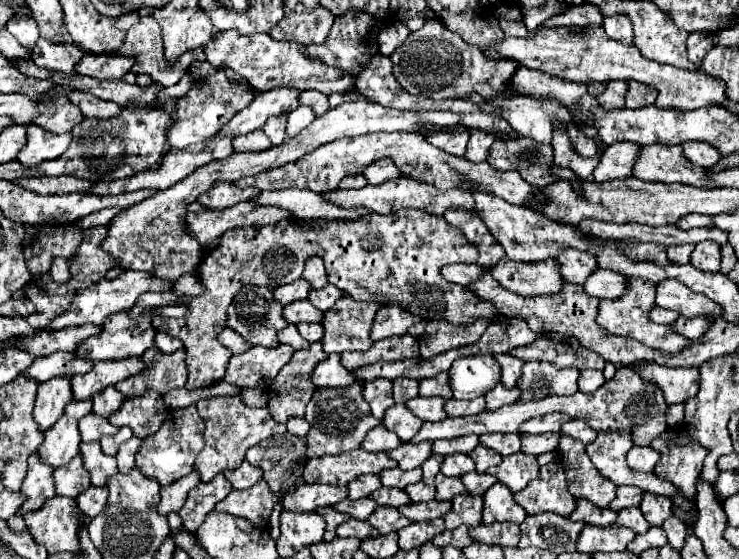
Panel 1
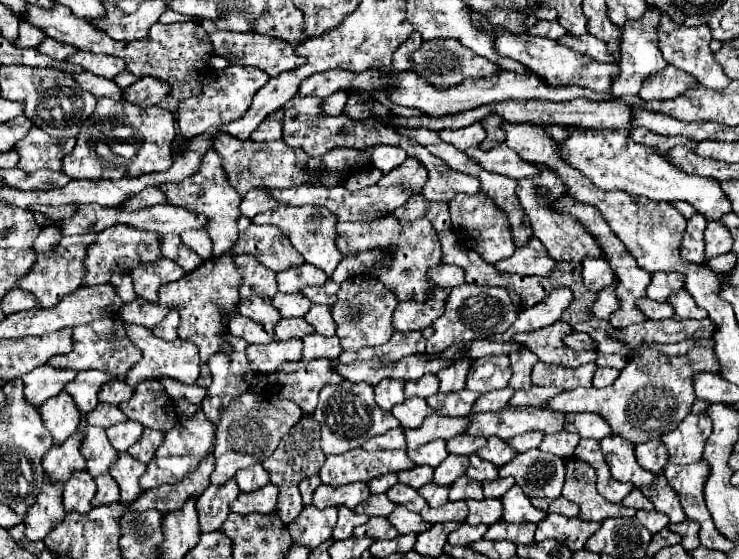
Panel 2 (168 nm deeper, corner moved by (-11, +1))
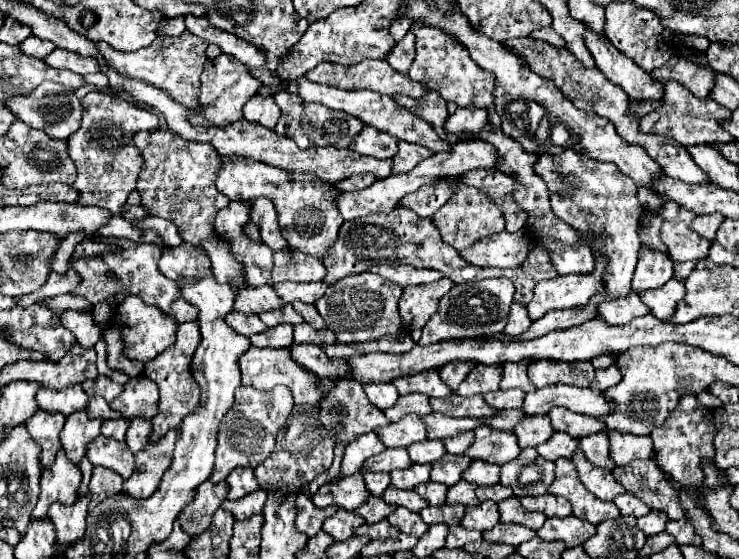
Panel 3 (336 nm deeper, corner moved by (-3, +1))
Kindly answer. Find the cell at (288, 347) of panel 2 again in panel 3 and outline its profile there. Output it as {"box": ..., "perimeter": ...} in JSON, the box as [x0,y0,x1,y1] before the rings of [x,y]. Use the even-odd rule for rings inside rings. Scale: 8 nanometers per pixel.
{"box":[250,324,294,348],"perimeter":[[[280,324],[280,326],[268,328],[266,332],[252,334],[250,342],[252,342],[252,346],[258,346],[258,348],[264,348],[264,346],[286,348],[286,346],[290,346],[294,342],[294,338],[292,338],[292,326]]]}

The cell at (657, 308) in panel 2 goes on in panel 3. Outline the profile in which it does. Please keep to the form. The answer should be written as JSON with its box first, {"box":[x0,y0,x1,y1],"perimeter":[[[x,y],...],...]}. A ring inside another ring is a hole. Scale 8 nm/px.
{"box":[596,292,648,326],"perimeter":[[[630,292],[624,298],[616,298],[616,300],[608,300],[608,302],[600,302],[600,306],[596,306],[596,318],[600,318],[602,322],[610,324],[610,326],[622,326],[628,324],[630,320],[648,314],[648,306],[642,304],[642,300],[638,298],[636,292]]]}

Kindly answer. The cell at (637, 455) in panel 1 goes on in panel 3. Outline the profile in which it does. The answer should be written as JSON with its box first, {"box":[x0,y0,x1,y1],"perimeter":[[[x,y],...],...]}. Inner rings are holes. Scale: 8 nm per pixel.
{"box":[606,430,652,466],"perimeter":[[[606,430],[610,440],[610,454],[616,466],[626,466],[638,458],[652,456],[652,438],[650,436],[634,436],[634,434],[616,434],[616,430]]]}

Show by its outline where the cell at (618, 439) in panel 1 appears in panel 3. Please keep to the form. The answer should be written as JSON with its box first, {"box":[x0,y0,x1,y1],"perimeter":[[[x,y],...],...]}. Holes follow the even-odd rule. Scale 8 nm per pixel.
{"box":[578,432,616,470],"perimeter":[[[604,432],[584,436],[578,442],[580,442],[580,450],[588,458],[588,462],[592,462],[594,466],[600,466],[600,468],[608,468],[608,470],[616,468],[616,464],[608,458],[608,446],[610,444],[608,444],[608,436]]]}

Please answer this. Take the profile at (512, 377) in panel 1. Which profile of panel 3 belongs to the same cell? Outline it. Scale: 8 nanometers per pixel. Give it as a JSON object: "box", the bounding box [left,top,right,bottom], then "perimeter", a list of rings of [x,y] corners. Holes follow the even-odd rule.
{"box":[500,362,536,392],"perimeter":[[[504,362],[502,364],[502,370],[504,370],[504,376],[502,376],[502,382],[500,382],[500,390],[510,390],[510,388],[520,388],[524,392],[532,392],[536,386],[532,386],[530,378],[526,376],[526,368],[528,368],[530,362]]]}

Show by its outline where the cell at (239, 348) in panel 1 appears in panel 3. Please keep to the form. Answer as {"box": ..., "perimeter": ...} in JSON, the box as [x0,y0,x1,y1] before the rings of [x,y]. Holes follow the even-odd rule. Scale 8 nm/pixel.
{"box":[226,312,266,336],"perimeter":[[[230,312],[226,316],[226,322],[238,332],[238,334],[244,334],[244,336],[252,336],[252,334],[258,334],[258,332],[264,332],[266,326],[264,322],[256,316],[256,314],[240,314],[240,312]]]}

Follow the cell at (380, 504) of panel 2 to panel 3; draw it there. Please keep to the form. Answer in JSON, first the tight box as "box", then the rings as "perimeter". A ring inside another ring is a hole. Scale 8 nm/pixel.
{"box":[356,496,394,524],"perimeter":[[[370,496],[368,502],[362,504],[362,506],[356,510],[356,514],[360,514],[368,524],[376,524],[376,522],[388,518],[388,514],[390,514],[392,510],[394,510],[394,506],[386,504],[382,498]]]}

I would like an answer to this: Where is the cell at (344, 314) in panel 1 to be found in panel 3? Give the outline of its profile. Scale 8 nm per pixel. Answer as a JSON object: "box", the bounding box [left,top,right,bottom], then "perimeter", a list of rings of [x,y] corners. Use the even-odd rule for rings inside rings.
{"box":[314,274,402,342],"perimeter":[[[356,274],[340,278],[340,282],[328,286],[328,294],[324,294],[314,306],[330,328],[336,334],[338,342],[364,342],[378,340],[388,334],[396,334],[402,330],[402,318],[398,312],[398,298],[402,288],[380,278],[378,274]]]}

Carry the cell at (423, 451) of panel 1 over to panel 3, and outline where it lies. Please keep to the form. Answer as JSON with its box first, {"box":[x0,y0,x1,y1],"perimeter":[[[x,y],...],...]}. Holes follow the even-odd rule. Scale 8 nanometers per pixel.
{"box":[408,440,444,464],"perimeter":[[[424,440],[424,442],[416,442],[412,446],[408,446],[408,454],[412,458],[412,462],[416,464],[430,464],[436,462],[438,458],[444,456],[444,444],[442,440]]]}

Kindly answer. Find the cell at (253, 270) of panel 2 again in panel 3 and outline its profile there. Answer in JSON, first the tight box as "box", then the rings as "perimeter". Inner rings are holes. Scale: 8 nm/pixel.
{"box":[134,128,242,284],"perimeter":[[[162,128],[138,132],[134,144],[144,158],[136,188],[140,192],[142,206],[148,210],[148,214],[170,220],[178,226],[182,240],[204,248],[212,260],[214,276],[218,282],[228,284],[230,280],[242,276],[242,266],[230,256],[228,244],[214,234],[212,226],[216,212],[230,204],[230,200],[216,190],[216,174],[222,166],[218,152],[208,144],[182,140],[178,134],[172,134],[170,130]]]}

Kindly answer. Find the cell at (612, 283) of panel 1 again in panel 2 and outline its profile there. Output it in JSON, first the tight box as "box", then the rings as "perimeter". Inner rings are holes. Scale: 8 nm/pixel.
{"box":[582,258,614,292],"perimeter":[[[586,258],[582,262],[582,276],[584,286],[592,292],[600,292],[614,284],[614,272],[604,258]]]}

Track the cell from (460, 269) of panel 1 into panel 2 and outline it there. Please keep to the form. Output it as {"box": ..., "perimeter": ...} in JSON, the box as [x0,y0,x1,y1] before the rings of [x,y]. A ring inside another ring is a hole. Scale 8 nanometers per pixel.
{"box":[428,264,464,288],"perimeter":[[[452,264],[436,266],[436,268],[428,270],[428,276],[436,286],[444,286],[444,288],[454,288],[454,286],[464,284],[464,270],[460,270],[458,266],[452,266]]]}

